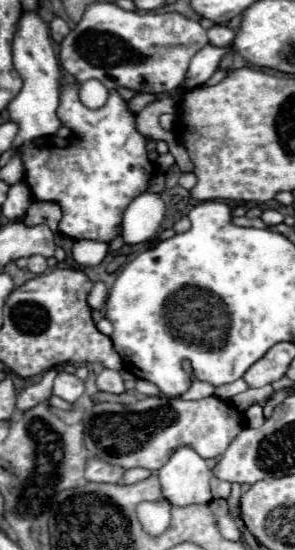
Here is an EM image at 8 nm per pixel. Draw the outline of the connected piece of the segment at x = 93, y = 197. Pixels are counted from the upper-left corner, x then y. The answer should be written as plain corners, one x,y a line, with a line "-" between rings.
66,84
66,86
60,88
58,118
60,118
62,126
66,126
66,128
70,130
70,144
64,146
64,148
60,148
60,146
50,146
50,144
46,144
46,146
30,146
28,150
26,150
26,144
22,144
16,152
18,152
20,158
22,158
24,182
30,186
30,190
32,190
32,194
34,194
34,200
44,200
44,202
56,202
56,204
60,204
60,208
62,208
62,218
60,218
60,222
58,222
58,232
60,232
60,234
64,234
64,236
68,236
68,238
72,238
72,240
84,240
84,238
86,238
86,240
98,240
98,242
106,242
106,244
108,244
108,242
112,242
112,240
120,234
122,214
124,214
126,206
128,206
136,196
140,196
140,194
146,192
150,178
156,174
156,166
150,162
148,152
146,152
146,142
148,142
148,140
136,130
136,114
132,114
132,112
128,110
126,100
122,100
122,96
120,96
116,90
110,90
108,102
106,102
102,108
90,110
90,108
86,108
86,106
80,102
80,98
78,98
78,86
76,86
76,84

